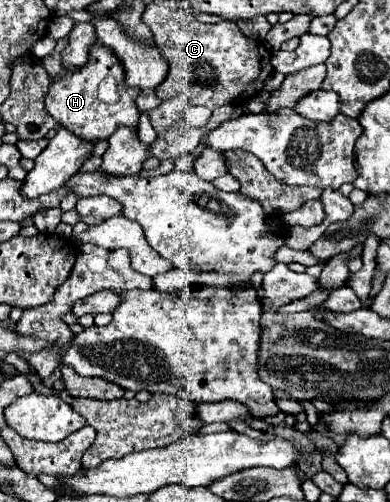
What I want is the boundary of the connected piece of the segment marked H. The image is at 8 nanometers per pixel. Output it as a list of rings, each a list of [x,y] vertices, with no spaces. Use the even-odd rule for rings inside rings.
[[[95,43],[95,47],[89,49],[89,59],[81,67],[81,71],[67,71],[63,77],[59,77],[51,83],[49,93],[45,97],[45,107],[65,129],[69,129],[71,133],[75,133],[77,137],[81,137],[85,141],[95,143],[95,141],[101,141],[101,139],[109,139],[109,135],[119,125],[137,127],[137,121],[139,121],[139,111],[137,111],[137,105],[135,105],[137,95],[139,95],[139,89],[125,85],[125,69],[119,63],[119,57],[109,47]],[[107,75],[115,77],[115,81],[119,83],[121,101],[117,101],[115,105],[107,105],[107,103],[97,99],[99,83]]]

